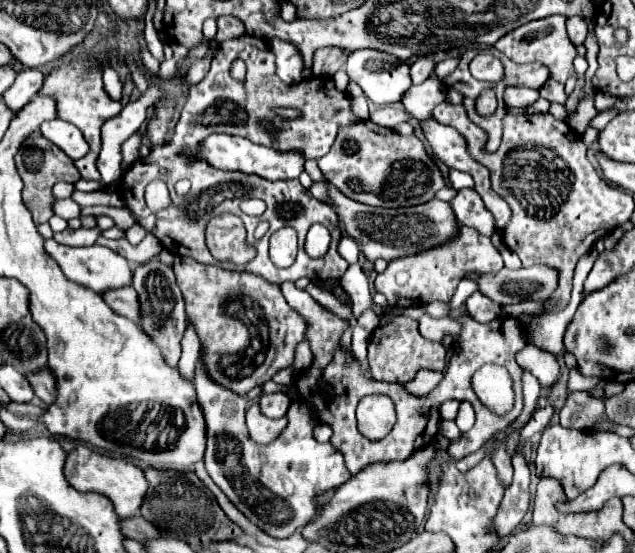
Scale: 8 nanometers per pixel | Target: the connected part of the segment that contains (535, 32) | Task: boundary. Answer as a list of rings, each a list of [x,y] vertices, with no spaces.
[[[549,16],[541,20],[533,20],[529,24],[523,24],[515,28],[513,32],[505,34],[495,48],[503,52],[509,60],[517,64],[527,64],[527,62],[539,62],[549,68],[551,78],[557,82],[565,82],[573,74],[573,58],[577,56],[575,46],[569,42],[567,32],[565,32],[565,16]]]

